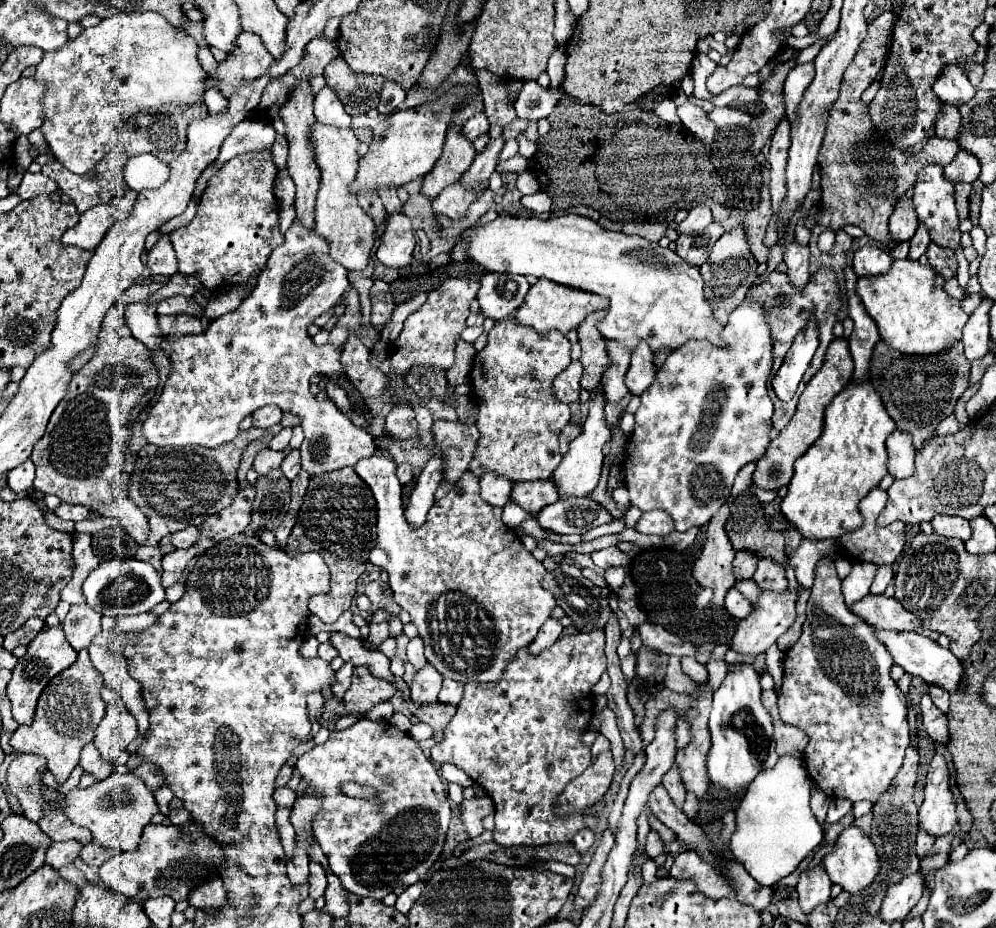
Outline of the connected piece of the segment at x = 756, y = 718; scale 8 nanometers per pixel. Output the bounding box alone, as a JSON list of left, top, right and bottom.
[707,665,779,797]

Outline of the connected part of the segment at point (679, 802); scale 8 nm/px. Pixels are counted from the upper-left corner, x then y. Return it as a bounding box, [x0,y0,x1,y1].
[663,765,685,807]

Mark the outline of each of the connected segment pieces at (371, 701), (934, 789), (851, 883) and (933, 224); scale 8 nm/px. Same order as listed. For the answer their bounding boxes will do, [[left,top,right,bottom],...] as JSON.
[[343,665,397,713],[919,755,957,837],[823,827,881,895],[913,165,961,251]]

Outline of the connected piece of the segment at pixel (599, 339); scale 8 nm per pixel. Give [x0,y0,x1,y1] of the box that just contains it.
[577,311,609,391]

